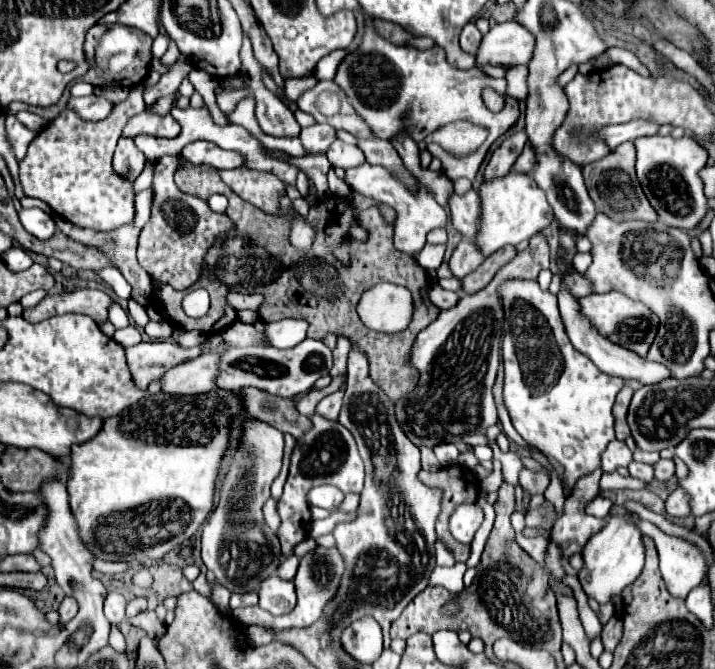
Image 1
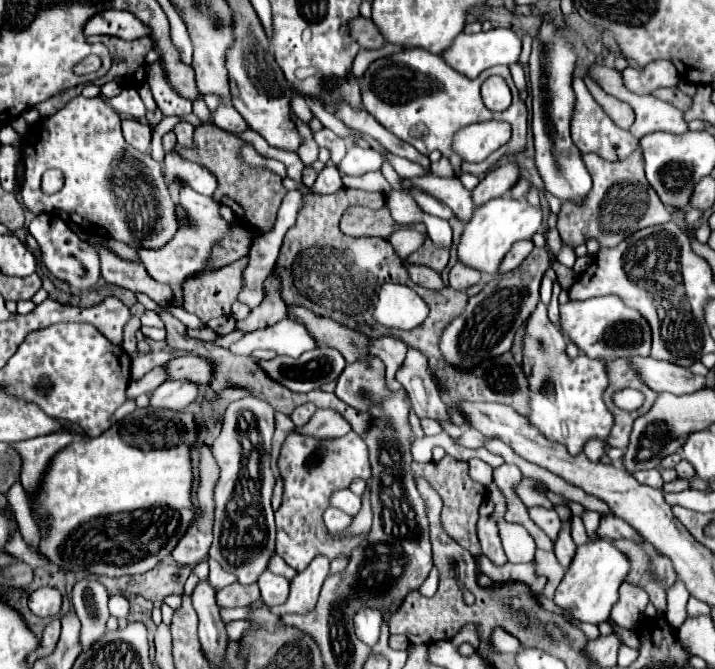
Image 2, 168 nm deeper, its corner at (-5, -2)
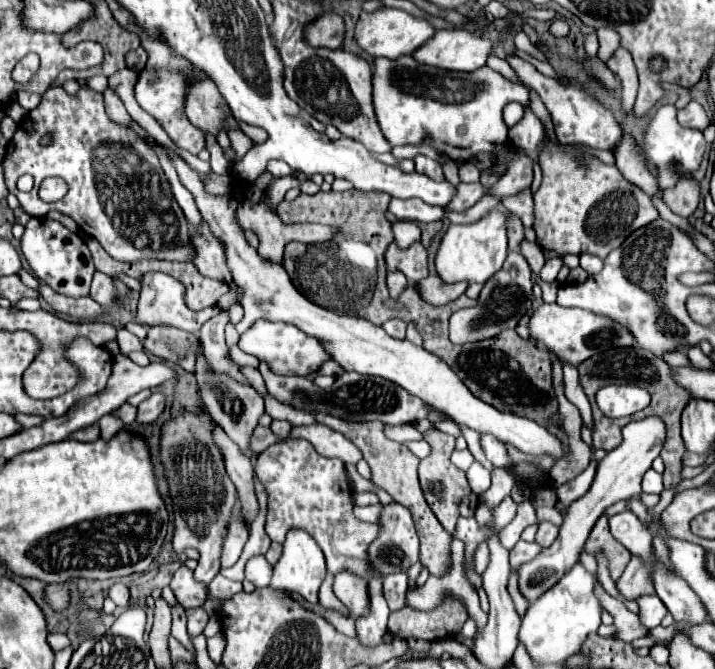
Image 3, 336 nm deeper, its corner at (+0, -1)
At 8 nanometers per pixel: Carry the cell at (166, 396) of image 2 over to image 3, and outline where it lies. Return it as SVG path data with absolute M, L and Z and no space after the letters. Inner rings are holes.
M153 393L149 399L145 399L141 405L139 405L139 413L137 413L137 421L141 423L151 423L155 421L161 411L165 409L165 395L163 393Z

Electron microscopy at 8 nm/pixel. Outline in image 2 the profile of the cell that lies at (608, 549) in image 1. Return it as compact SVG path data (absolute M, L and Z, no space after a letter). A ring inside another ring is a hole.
M608 540L588 542L586 546L576 548L576 554L574 554L568 570L566 570L560 586L556 588L554 602L562 610L568 610L572 620L600 624L610 618L610 608L618 600L618 588L624 582L628 568L630 568L630 564L628 564L626 556L620 550L616 550L614 546L610 546Z

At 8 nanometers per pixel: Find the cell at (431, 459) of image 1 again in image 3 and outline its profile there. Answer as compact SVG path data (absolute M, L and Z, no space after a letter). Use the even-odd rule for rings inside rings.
M391 319L383 325L383 329L391 335L391 337L397 337L397 339L403 339L405 337L405 329L407 329L407 323L399 321L399 319Z

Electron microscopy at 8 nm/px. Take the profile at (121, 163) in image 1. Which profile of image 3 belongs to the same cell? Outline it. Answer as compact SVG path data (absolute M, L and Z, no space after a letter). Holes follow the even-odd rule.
M107 89L107 91L103 93L103 97L105 97L105 111L107 111L109 119L113 119L113 123L117 123L117 125L131 127L133 119L131 119L131 117L129 117L129 113L125 111L125 107L123 107L121 99L119 99L111 89Z

